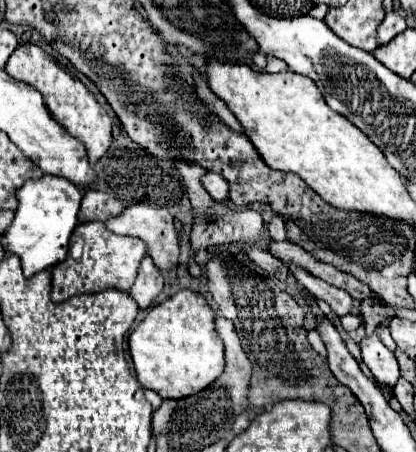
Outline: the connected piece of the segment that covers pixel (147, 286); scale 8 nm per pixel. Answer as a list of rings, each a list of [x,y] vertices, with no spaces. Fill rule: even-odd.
[[[144,257],[140,263],[140,269],[138,269],[136,283],[130,289],[130,295],[138,303],[140,309],[146,309],[146,307],[150,307],[154,297],[162,291],[162,285],[164,283],[162,283],[160,271],[156,269],[156,265],[152,263],[150,257]]]

